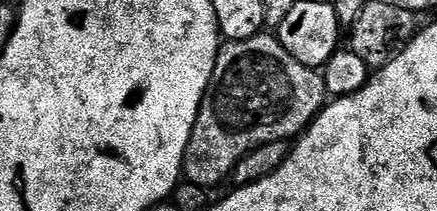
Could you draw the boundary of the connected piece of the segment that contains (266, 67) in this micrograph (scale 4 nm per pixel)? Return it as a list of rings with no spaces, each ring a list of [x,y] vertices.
[[[262,31],[251,39],[242,41],[225,41],[217,52],[215,71],[211,75],[211,83],[203,95],[203,103],[199,107],[199,115],[195,119],[195,127],[191,131],[191,139],[185,152],[184,180],[199,183],[206,187],[217,185],[233,172],[235,163],[243,159],[255,147],[272,141],[289,141],[305,132],[317,114],[327,104],[324,76],[318,70],[299,63],[290,55],[276,36]]]

